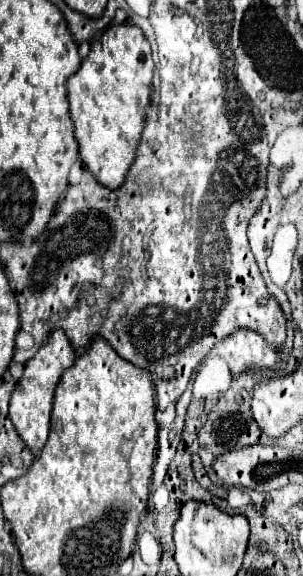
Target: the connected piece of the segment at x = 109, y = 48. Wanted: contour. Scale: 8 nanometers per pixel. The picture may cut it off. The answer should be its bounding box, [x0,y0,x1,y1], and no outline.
[68,23,154,191]

